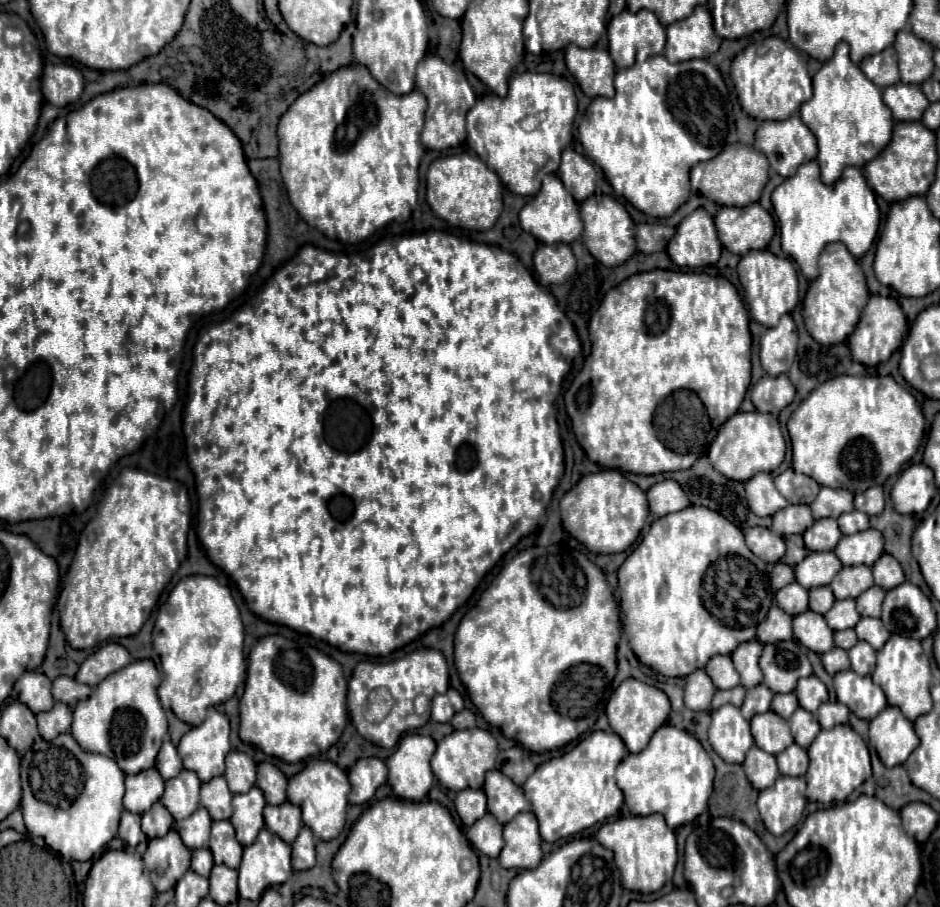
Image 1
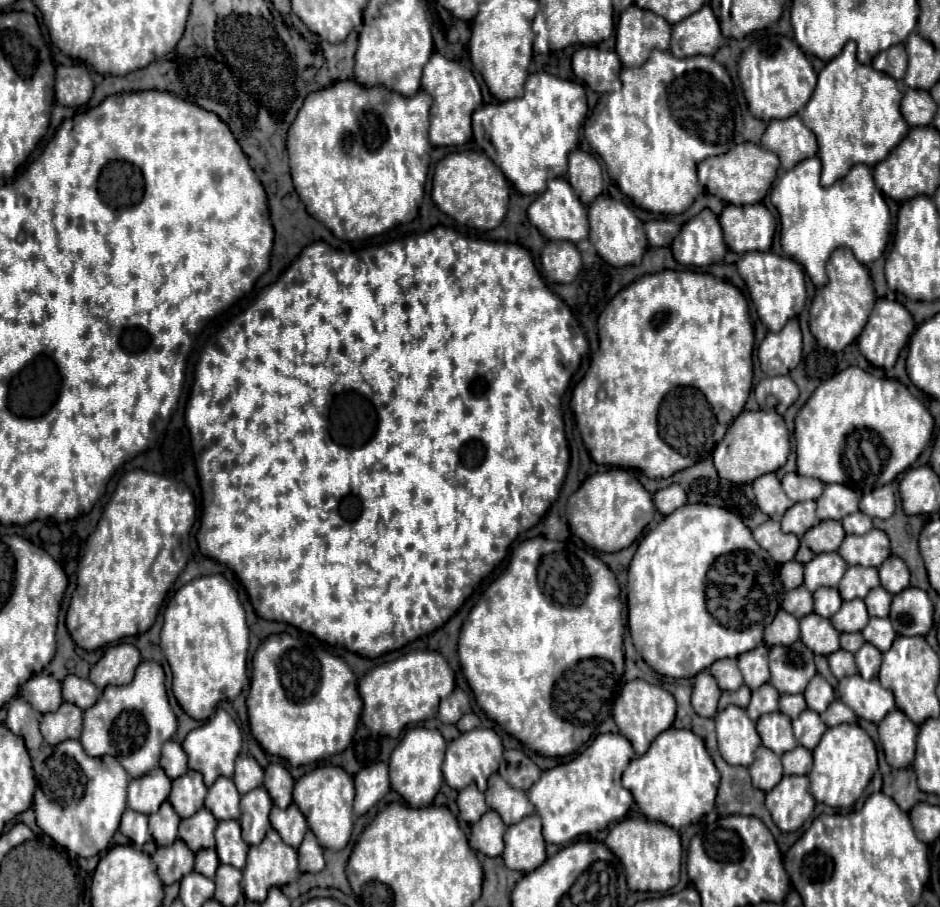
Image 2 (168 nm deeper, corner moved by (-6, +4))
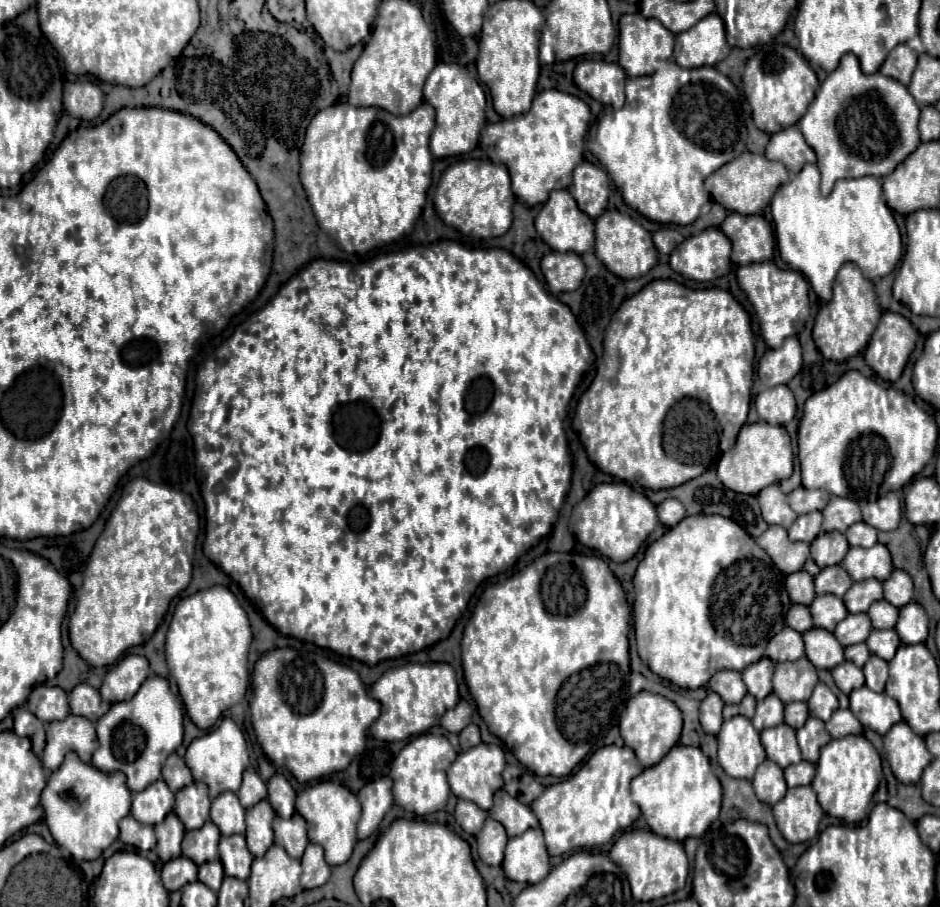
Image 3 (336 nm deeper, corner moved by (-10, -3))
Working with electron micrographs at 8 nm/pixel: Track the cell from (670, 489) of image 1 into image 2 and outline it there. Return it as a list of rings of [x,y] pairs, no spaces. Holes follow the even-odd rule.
[[[671,484],[669,488],[663,488],[663,490],[655,492],[653,494],[653,502],[655,502],[655,508],[663,516],[667,516],[673,510],[681,508],[683,504],[687,504],[687,494],[683,492],[683,488],[679,488],[679,484]]]

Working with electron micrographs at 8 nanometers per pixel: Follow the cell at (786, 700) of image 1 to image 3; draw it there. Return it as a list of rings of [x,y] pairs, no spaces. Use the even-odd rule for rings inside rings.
[[[787,703],[785,705],[785,723],[791,725],[793,729],[803,727],[807,717],[809,717],[807,703]]]

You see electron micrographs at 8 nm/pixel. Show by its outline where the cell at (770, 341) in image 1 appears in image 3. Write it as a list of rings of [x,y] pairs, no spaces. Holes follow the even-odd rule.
[[[797,337],[785,339],[779,349],[769,349],[759,361],[759,379],[765,387],[789,383],[801,371],[801,345]]]

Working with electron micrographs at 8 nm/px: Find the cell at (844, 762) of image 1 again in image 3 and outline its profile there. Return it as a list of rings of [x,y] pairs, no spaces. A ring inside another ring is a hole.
[[[847,735],[843,739],[833,739],[827,743],[827,747],[823,747],[817,761],[817,775],[811,787],[815,789],[819,805],[825,813],[847,823],[857,823],[867,815],[867,807],[879,785],[879,777],[881,757],[871,741],[863,735]]]

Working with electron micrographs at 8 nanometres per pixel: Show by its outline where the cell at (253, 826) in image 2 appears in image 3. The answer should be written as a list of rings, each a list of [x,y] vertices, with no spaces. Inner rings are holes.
[[[267,799],[259,801],[255,807],[247,809],[247,847],[255,857],[263,857],[267,847],[273,845],[273,817],[275,811],[267,803]]]

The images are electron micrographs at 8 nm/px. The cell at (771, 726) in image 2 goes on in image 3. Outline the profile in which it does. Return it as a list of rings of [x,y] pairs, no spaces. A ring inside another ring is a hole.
[[[787,723],[761,731],[761,743],[765,747],[767,757],[783,769],[791,763],[801,761],[801,751],[795,739],[795,729],[787,727]]]

